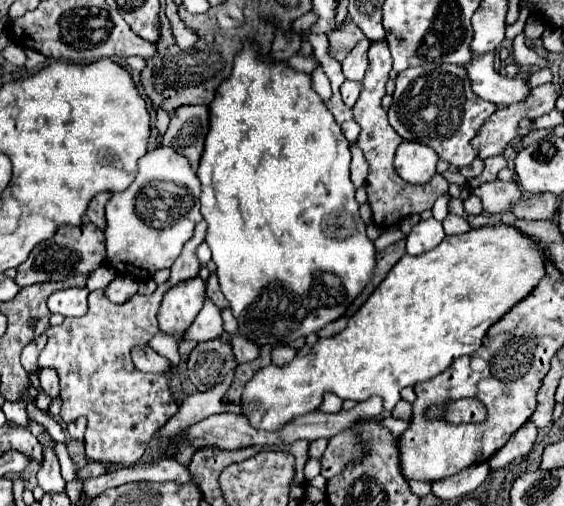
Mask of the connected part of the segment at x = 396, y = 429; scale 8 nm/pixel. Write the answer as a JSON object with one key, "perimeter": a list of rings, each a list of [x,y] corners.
{"perimeter":[[[383,417],[379,423],[381,423],[383,427],[387,427],[389,431],[393,431],[396,439],[401,437],[401,433],[403,433],[409,425],[407,421],[401,421],[401,419],[395,419],[395,417]]]}

